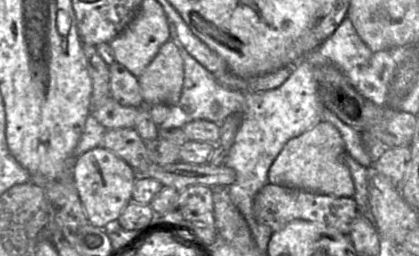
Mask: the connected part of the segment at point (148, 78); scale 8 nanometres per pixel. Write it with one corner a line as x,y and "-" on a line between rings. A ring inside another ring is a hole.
169,40
138,77
144,105
176,105
184,83
183,59
177,45

